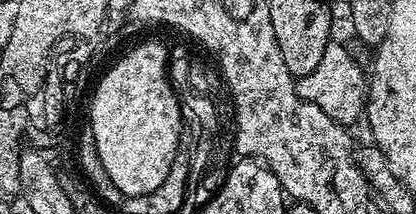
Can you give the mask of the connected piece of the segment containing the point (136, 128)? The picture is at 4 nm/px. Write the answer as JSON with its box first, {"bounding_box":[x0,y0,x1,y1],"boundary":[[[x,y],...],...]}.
{"bounding_box":[89,40,185,197],"boundary":[[[147,40],[131,48],[103,77],[91,96],[89,125],[110,181],[124,197],[150,194],[169,177],[185,120],[169,75],[168,45]]]}

